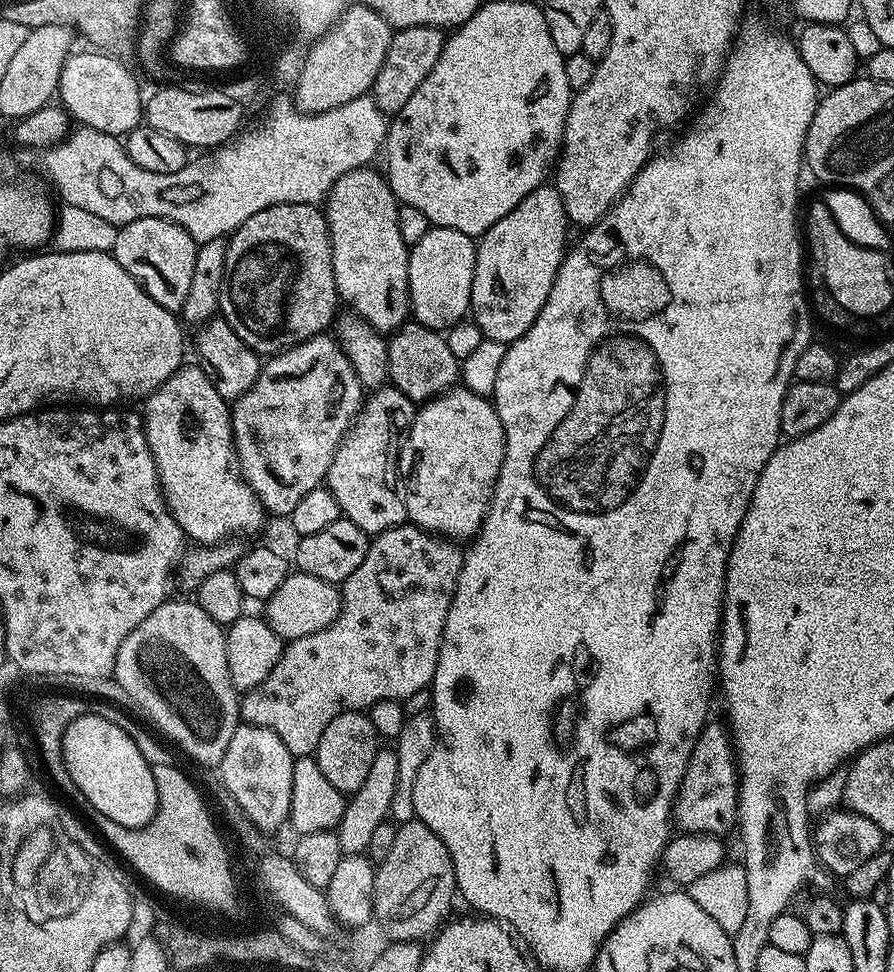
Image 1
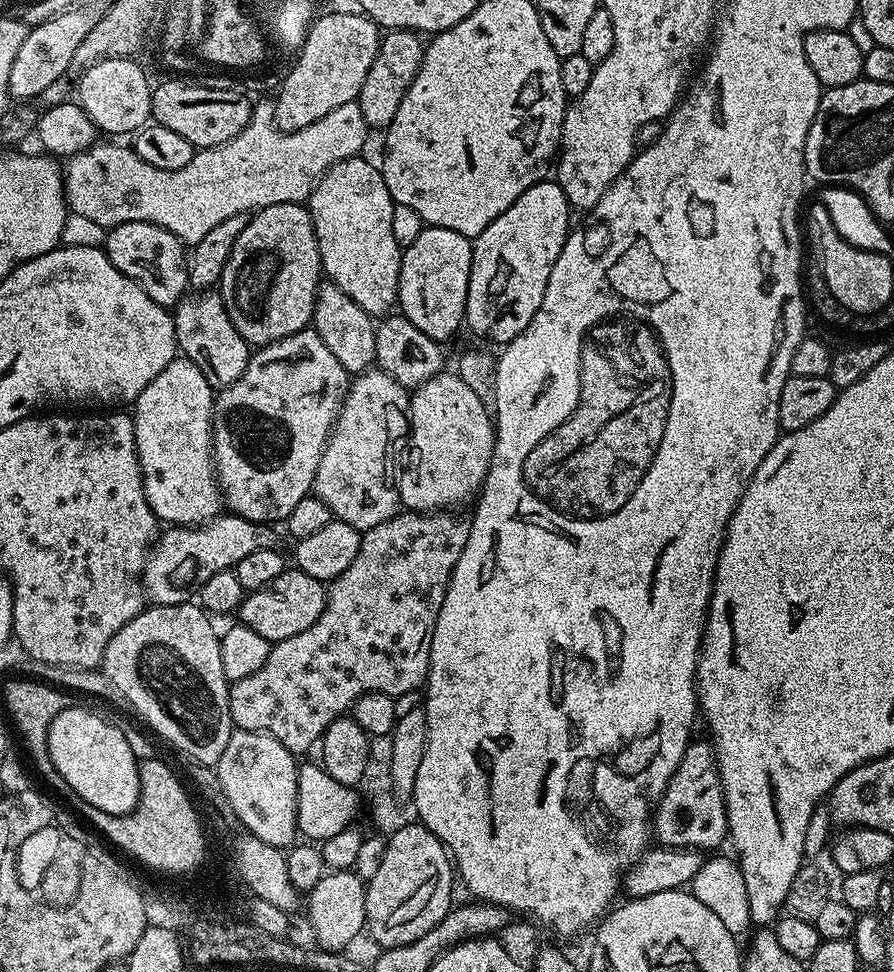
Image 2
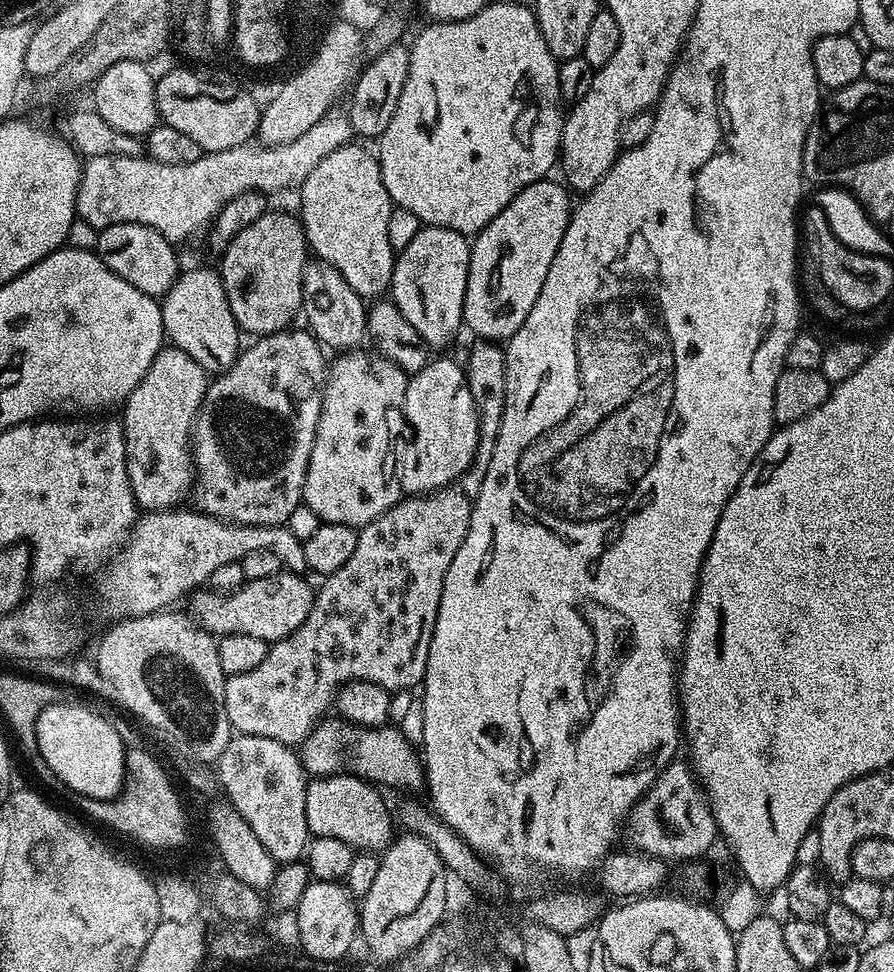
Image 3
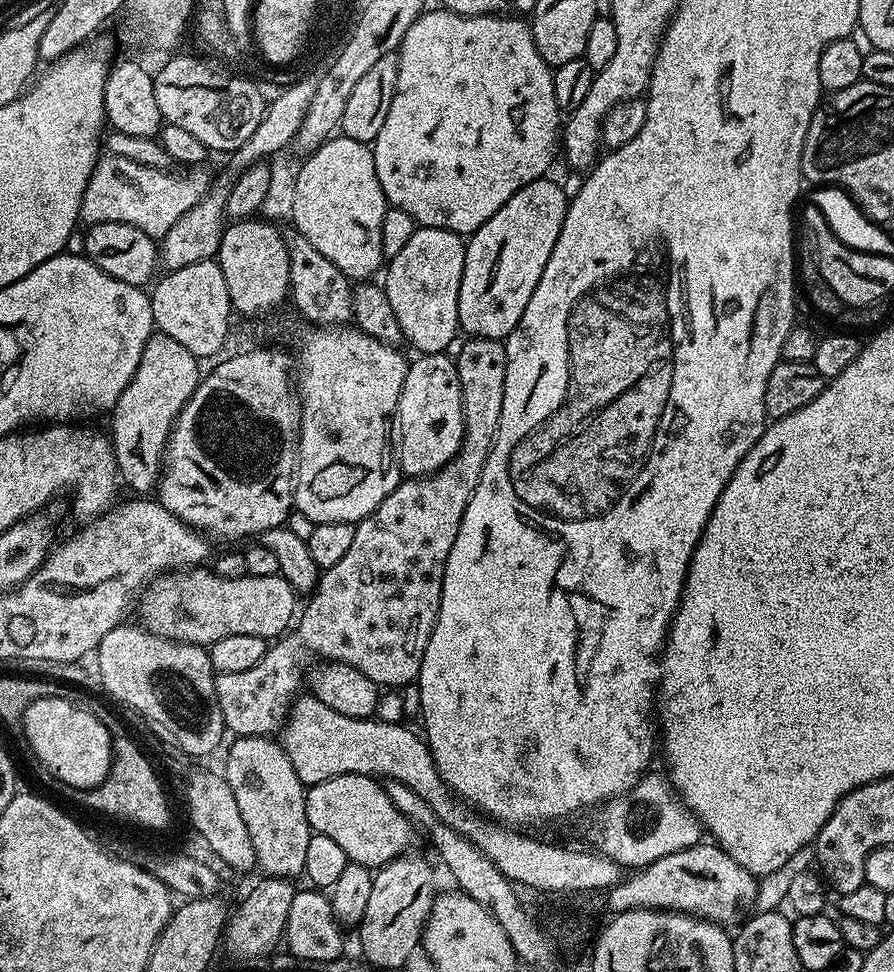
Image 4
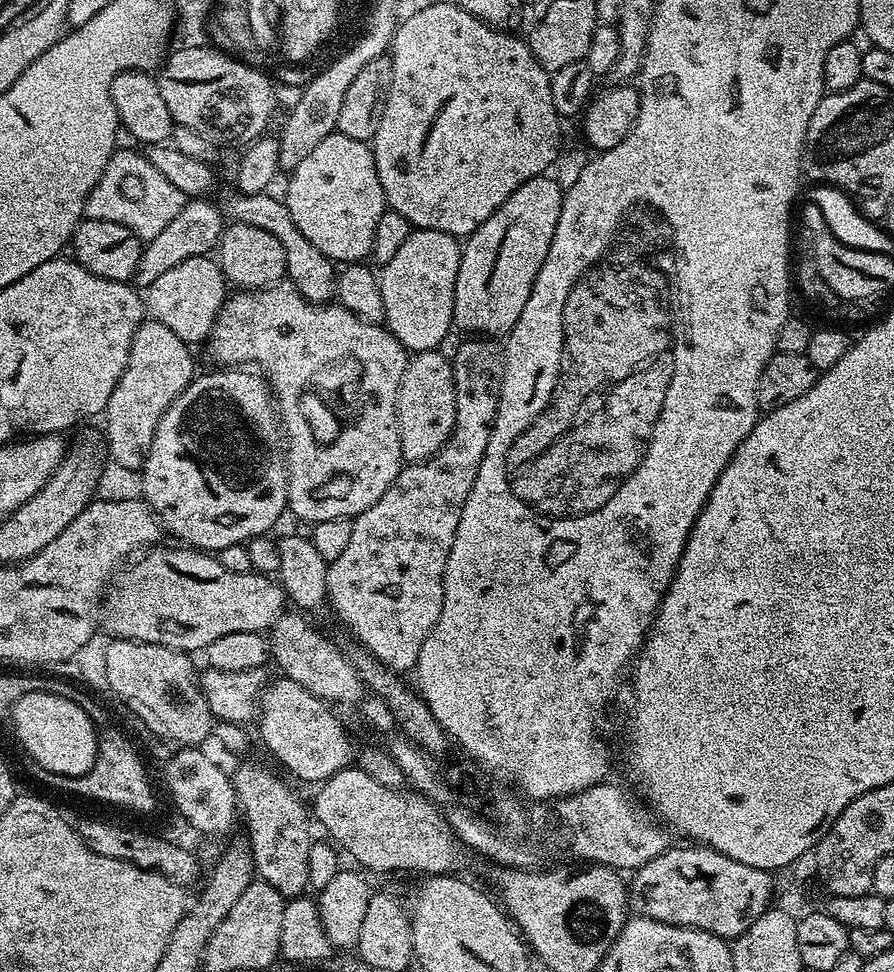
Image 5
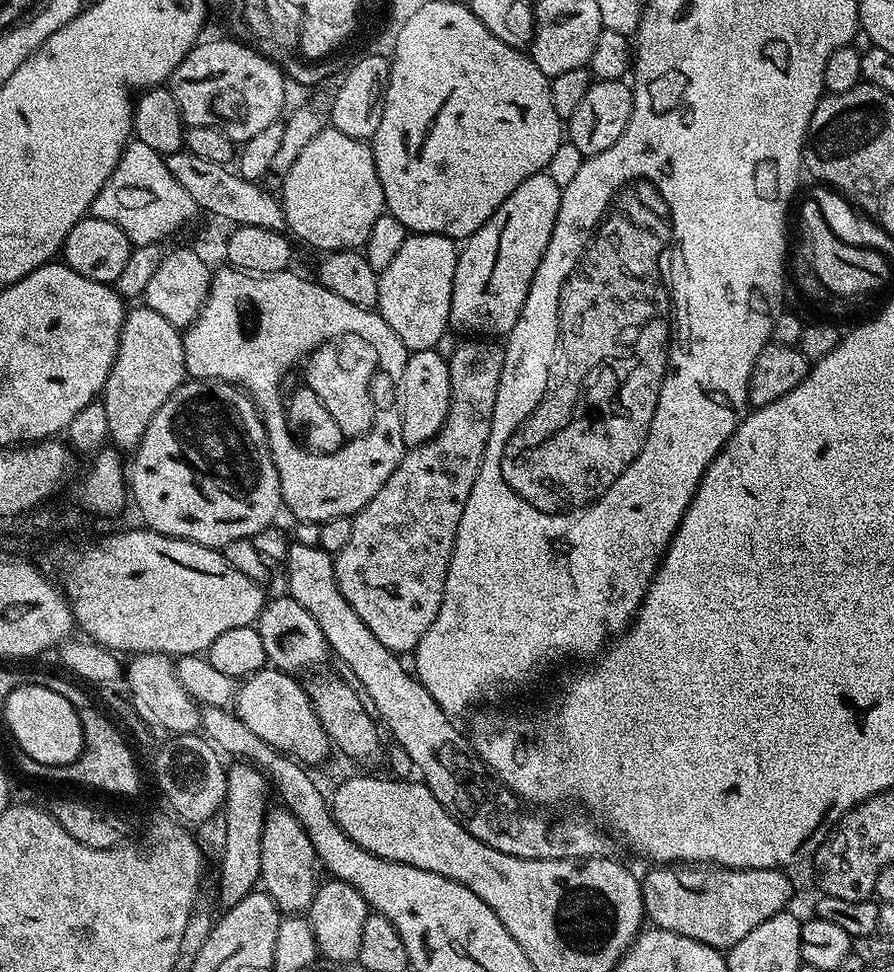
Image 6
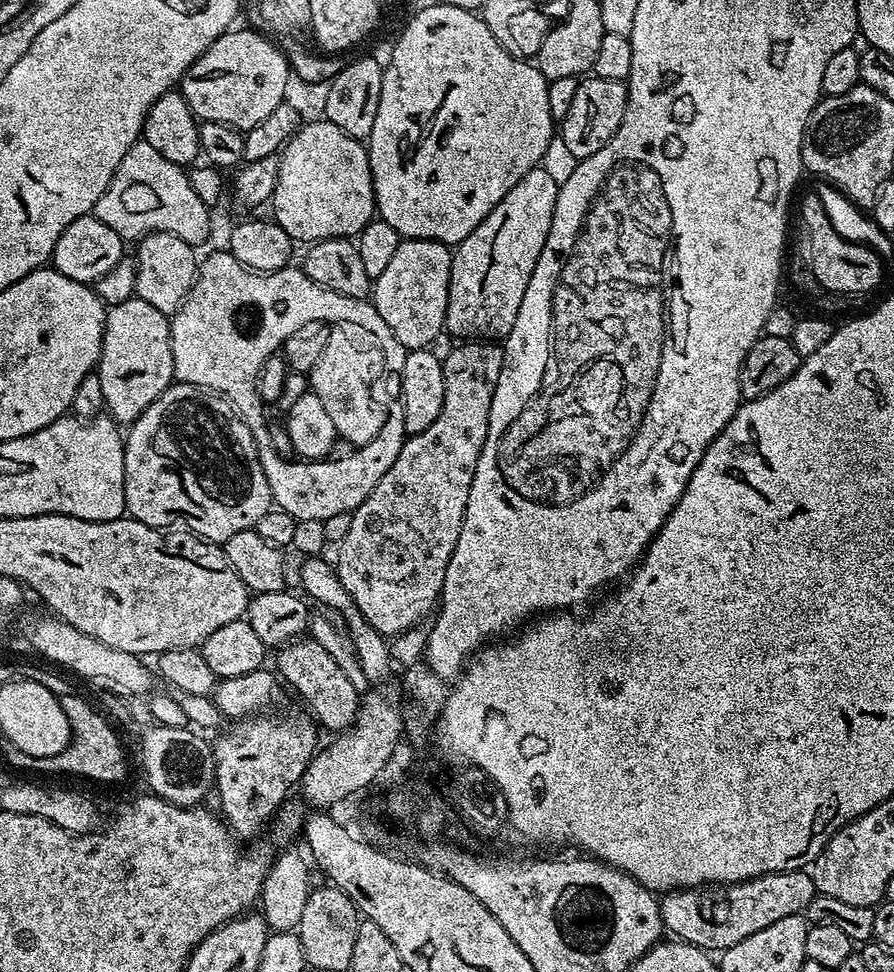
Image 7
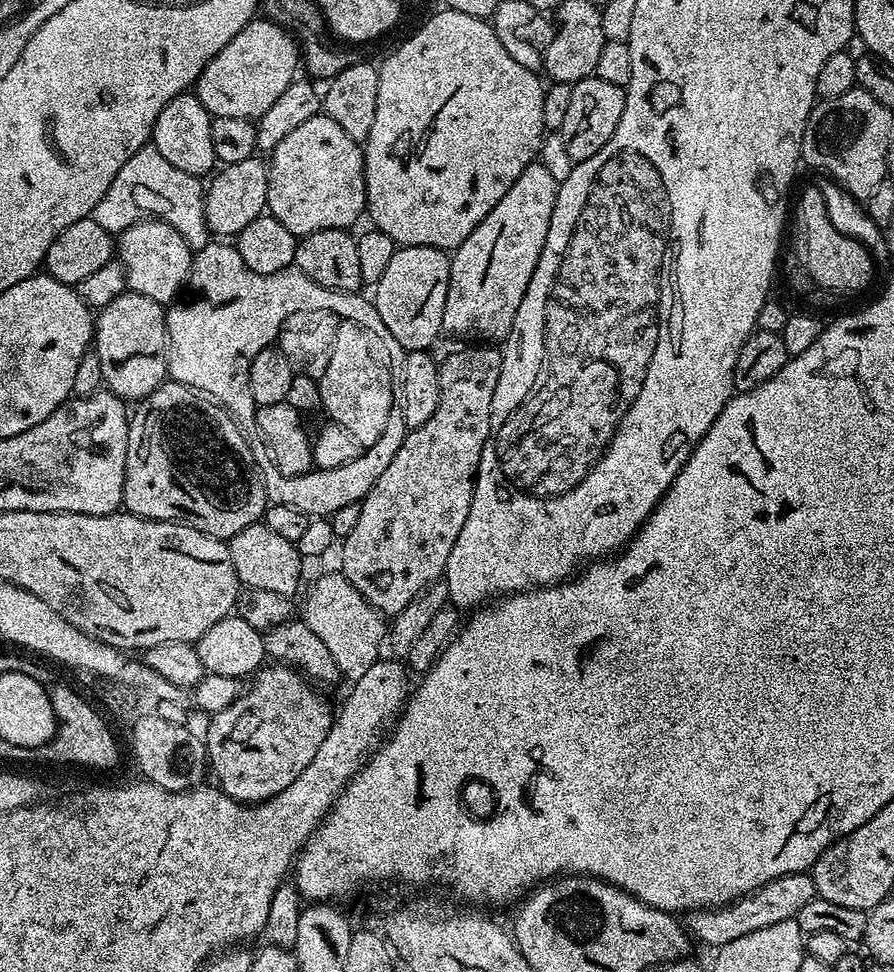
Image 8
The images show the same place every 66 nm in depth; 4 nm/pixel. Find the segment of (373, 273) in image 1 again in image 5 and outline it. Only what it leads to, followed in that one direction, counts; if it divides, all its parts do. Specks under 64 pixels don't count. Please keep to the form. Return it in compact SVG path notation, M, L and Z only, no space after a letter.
M331 132L304 161L298 162L287 180L290 218L326 258L345 265L371 257L374 230L378 230L378 218L386 211L386 201L371 147L365 141Z

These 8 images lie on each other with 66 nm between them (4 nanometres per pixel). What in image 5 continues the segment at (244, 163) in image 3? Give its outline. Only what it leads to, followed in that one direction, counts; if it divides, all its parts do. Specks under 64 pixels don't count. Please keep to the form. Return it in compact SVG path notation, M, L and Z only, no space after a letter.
M123 148L113 152L102 178L98 178L88 196L84 216L89 220L118 222L118 226L134 230L134 234L146 242L154 238L154 234L159 234L169 222L174 222L174 218L178 218L178 210L182 210L186 198L178 186L174 186L174 182L168 181L161 172L154 170L154 166L150 166L143 151L131 152Z

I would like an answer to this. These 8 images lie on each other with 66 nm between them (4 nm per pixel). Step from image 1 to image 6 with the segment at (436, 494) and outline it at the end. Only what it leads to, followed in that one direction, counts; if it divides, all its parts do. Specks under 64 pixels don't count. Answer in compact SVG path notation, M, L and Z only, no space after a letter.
M430 348L411 353L407 357L409 360L405 362L404 369L400 372L400 433L398 433L398 436L405 449L417 448L419 444L424 444L430 438L434 438L434 434L438 434L438 430L442 430L442 422L446 422L446 414L450 410L450 370L448 369L447 359L443 355L440 357L438 353L439 351Z

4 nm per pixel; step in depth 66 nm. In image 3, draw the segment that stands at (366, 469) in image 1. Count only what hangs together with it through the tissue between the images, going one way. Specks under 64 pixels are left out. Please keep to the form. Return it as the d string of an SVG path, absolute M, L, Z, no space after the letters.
M348 350L337 356L340 357L331 361L326 377L310 465L352 464L348 468L352 476L309 474L302 503L310 506L325 524L345 524L359 530L402 498L399 475L356 476L360 472L356 464L372 464L376 472L397 471L398 456L390 446L388 410L403 407L409 373L385 356L376 354L371 360L364 350Z

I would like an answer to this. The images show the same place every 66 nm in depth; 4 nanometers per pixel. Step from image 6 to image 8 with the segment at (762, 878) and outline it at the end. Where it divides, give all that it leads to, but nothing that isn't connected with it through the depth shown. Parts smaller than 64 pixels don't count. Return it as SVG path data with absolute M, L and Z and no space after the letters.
M795 872L779 876L776 880L771 880L769 884L764 884L749 892L746 896L741 896L739 900L733 900L730 904L721 904L719 908L701 908L687 913L686 927L697 941L704 944L719 946L734 942L734 938L742 938L745 934L754 934L754 930L766 930L766 926L774 926L777 922L795 920L798 910L806 906L806 902L817 899L816 887L808 872Z

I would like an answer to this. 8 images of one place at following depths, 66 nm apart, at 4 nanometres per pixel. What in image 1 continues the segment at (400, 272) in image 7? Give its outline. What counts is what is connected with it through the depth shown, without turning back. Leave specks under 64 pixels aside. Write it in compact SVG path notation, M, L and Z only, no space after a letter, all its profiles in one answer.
M429 227L428 232L417 244L408 249L408 285L410 286L410 309L415 323L424 324L427 328L447 330L459 320L469 315L472 307L472 283L474 282L474 266L476 265L477 241L473 237L462 234L462 230L453 228Z

